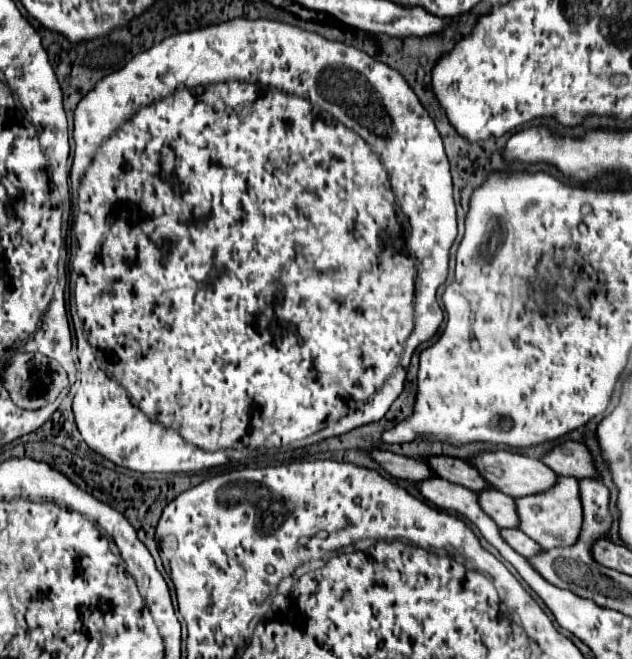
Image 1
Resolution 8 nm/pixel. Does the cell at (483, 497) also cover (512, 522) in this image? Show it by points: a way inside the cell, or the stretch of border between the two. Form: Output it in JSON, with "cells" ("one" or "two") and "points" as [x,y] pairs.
{"cells":"one","points":[[506,513]]}

